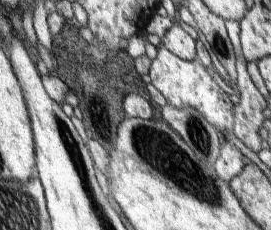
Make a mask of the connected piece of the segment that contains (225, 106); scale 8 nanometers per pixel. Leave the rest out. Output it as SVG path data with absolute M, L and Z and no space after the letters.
M163 43L157 46L157 55L149 73L151 83L174 107L192 108L205 115L209 122L223 135L232 131L234 107L229 103L224 87L208 73L208 68L197 57L195 60L183 60L172 53Z

